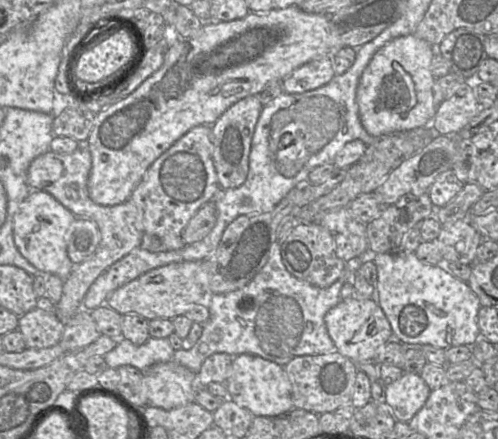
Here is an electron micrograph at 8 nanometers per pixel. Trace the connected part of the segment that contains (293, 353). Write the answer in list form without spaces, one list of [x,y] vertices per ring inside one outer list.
[[[278,246],[272,249],[267,263],[248,285],[208,298],[206,304],[210,310],[210,319],[203,324],[199,340],[190,349],[175,351],[172,360],[198,373],[203,362],[216,353],[226,353],[232,357],[242,354],[256,355],[282,367],[296,357],[334,353],[337,348],[328,334],[324,319],[327,312],[342,300],[342,277],[328,288],[320,288],[298,279],[286,270]]]

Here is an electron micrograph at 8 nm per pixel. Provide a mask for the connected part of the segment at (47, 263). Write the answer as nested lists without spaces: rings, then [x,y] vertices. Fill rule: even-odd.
[[[32,191],[14,215],[15,245],[21,255],[39,271],[56,275],[64,280],[76,264],[69,258],[67,252],[69,230],[76,218],[52,195],[43,191]]]

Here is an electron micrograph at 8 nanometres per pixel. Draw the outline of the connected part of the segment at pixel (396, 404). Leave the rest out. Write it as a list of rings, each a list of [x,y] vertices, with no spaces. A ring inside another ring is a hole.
[[[404,372],[401,378],[385,386],[384,402],[391,408],[397,421],[409,423],[425,405],[431,392],[420,374]]]

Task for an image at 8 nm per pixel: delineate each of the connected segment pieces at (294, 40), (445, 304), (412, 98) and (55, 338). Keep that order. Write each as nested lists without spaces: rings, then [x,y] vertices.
[[[297,5],[289,6],[281,10],[272,10],[266,13],[250,12],[244,18],[232,21],[213,21],[205,24],[196,36],[188,39],[179,39],[173,41],[164,54],[163,65],[147,78],[133,93],[126,98],[112,104],[106,109],[95,115],[93,128],[87,141],[84,143],[90,151],[92,159],[91,172],[88,179],[89,196],[96,204],[103,206],[114,206],[122,204],[129,200],[135,188],[141,182],[144,174],[152,163],[168,150],[176,141],[178,141],[190,129],[200,125],[212,125],[217,119],[233,104],[239,100],[257,95],[265,86],[272,82],[281,82],[300,66],[322,57],[331,57],[331,55],[343,46],[335,44],[335,38],[332,35],[328,19],[323,14],[306,13]]]
[[[412,252],[376,253],[372,256],[372,261],[377,268],[378,304],[385,313],[397,341],[404,345],[428,344],[446,350],[454,346],[471,346],[481,336],[478,312],[482,306],[467,281],[451,275],[438,265],[420,261]]]
[[[416,35],[395,38],[373,55],[356,92],[360,120],[369,135],[380,137],[430,125],[437,107],[431,71],[434,55],[434,47]]]
[[[35,308],[19,316],[17,329],[28,348],[49,348],[58,344],[64,331],[64,320],[55,313]]]

